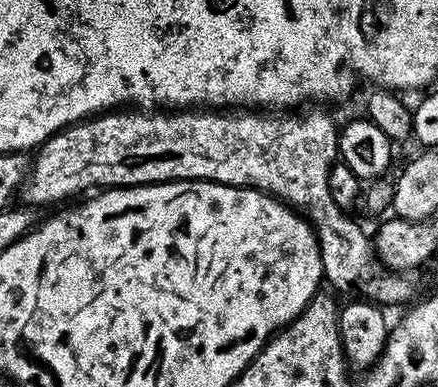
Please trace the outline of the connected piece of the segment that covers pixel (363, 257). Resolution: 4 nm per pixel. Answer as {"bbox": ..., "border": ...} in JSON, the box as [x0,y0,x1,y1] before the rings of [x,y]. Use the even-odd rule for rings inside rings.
{"bbox":[17,106,415,306],"border":[[[307,106],[302,110],[108,110],[62,128],[39,145],[17,196],[24,205],[43,210],[46,204],[62,205],[67,202],[62,200],[70,196],[82,197],[92,190],[168,184],[171,180],[208,180],[234,188],[255,188],[282,200],[306,217],[315,230],[323,279],[328,285],[351,288],[356,284],[368,301],[379,306],[406,305],[406,300],[415,292],[411,276],[384,268],[375,254],[372,237],[368,233],[366,236],[362,226],[350,220],[347,217],[350,215],[339,208],[337,202],[333,202],[333,194],[329,194],[331,166],[340,159],[340,129],[337,124],[335,128],[334,118],[323,108],[326,107]]]}

